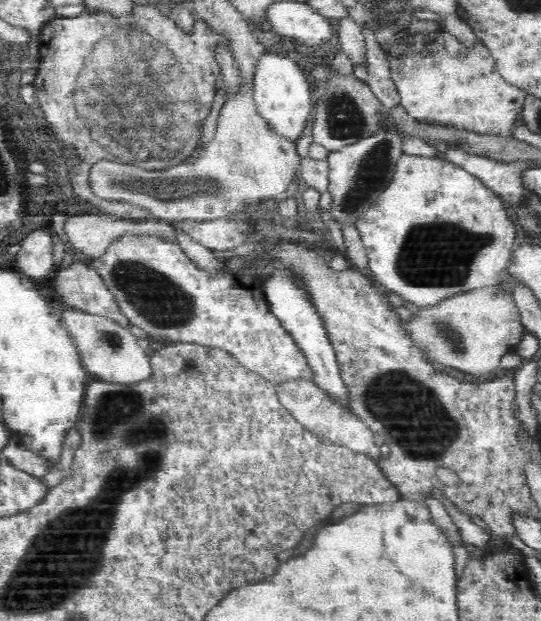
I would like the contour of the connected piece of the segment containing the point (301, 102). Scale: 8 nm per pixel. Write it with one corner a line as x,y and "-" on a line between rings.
271,52
264,55
256,73
253,94
257,114
266,122
270,133
284,141
298,143
308,129
314,102
306,73
298,68
293,57
283,57

